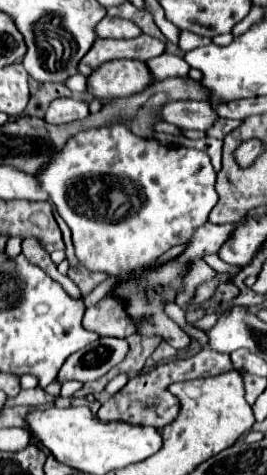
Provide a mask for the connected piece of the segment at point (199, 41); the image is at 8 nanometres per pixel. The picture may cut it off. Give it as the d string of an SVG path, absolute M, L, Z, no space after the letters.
M180 31L178 47L180 47L182 51L190 51L190 49L196 49L196 47L208 45L210 41L212 41L210 37L202 37L202 35L196 35L196 33L190 33L190 31Z

